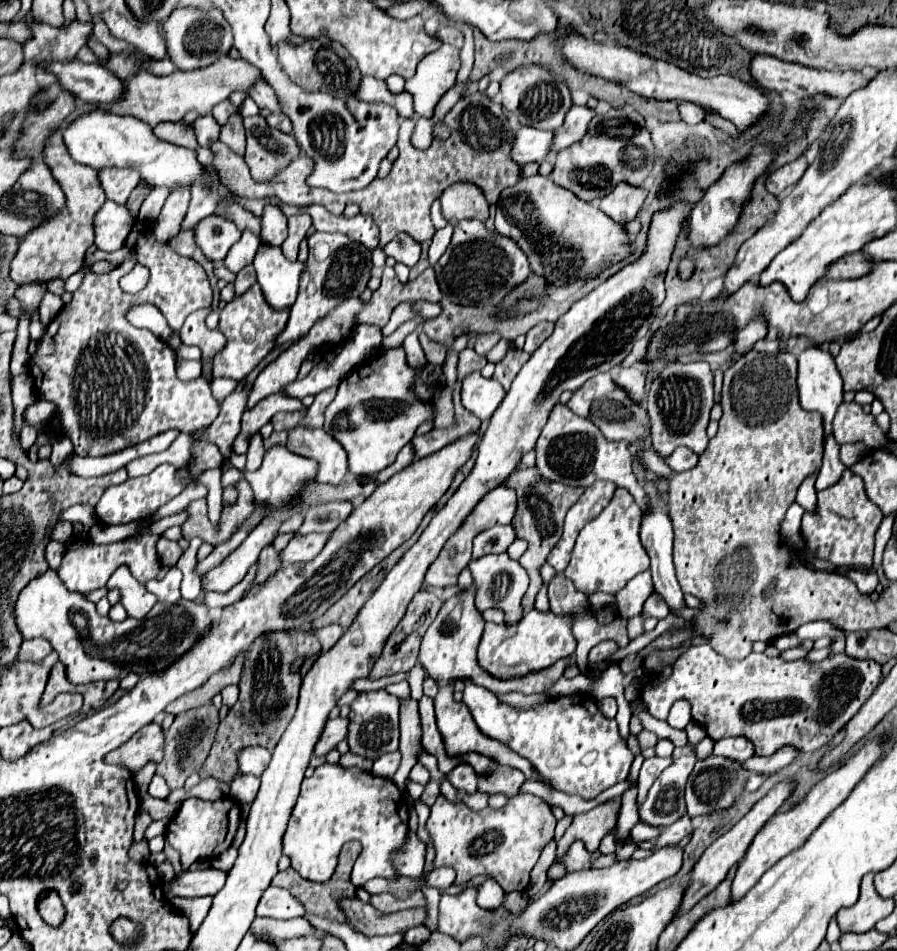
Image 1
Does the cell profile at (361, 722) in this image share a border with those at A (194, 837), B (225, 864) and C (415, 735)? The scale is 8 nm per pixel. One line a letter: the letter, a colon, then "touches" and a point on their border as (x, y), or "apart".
A: apart
B: apart
C: touches (398, 725)

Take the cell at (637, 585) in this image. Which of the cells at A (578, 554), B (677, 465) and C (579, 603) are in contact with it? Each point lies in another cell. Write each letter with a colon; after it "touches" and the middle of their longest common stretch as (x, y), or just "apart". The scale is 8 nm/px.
A: touches (631, 579)
B: apart
C: touches (628, 618)

